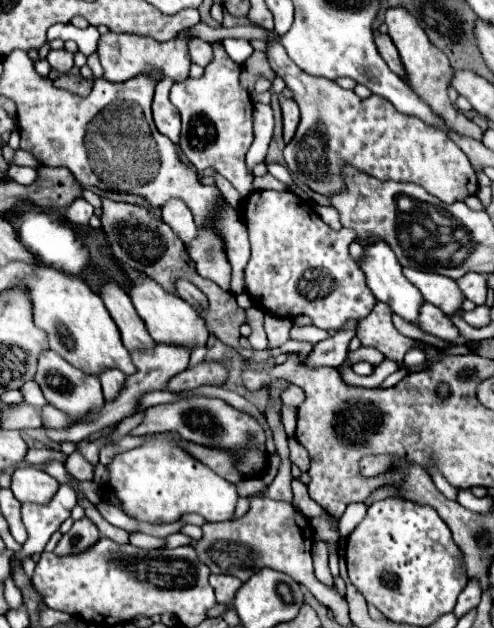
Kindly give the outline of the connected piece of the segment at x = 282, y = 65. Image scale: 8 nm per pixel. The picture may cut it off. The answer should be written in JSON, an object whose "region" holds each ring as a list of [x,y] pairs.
{"region":[[[268,40],[268,60],[276,74],[292,90],[300,106],[300,124],[292,142],[284,148],[284,160],[292,178],[326,198],[344,190],[344,166],[352,166],[378,180],[414,182],[446,204],[454,204],[478,192],[478,178],[468,156],[440,130],[416,116],[404,116],[382,96],[360,98],[334,80],[316,78],[292,64],[282,44]]]}

